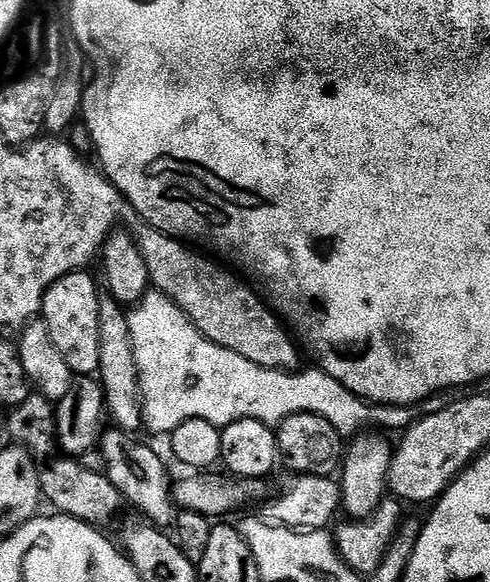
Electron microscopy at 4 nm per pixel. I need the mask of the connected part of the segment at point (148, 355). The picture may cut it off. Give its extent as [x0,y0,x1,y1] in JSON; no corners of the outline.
[128,289,455,437]

